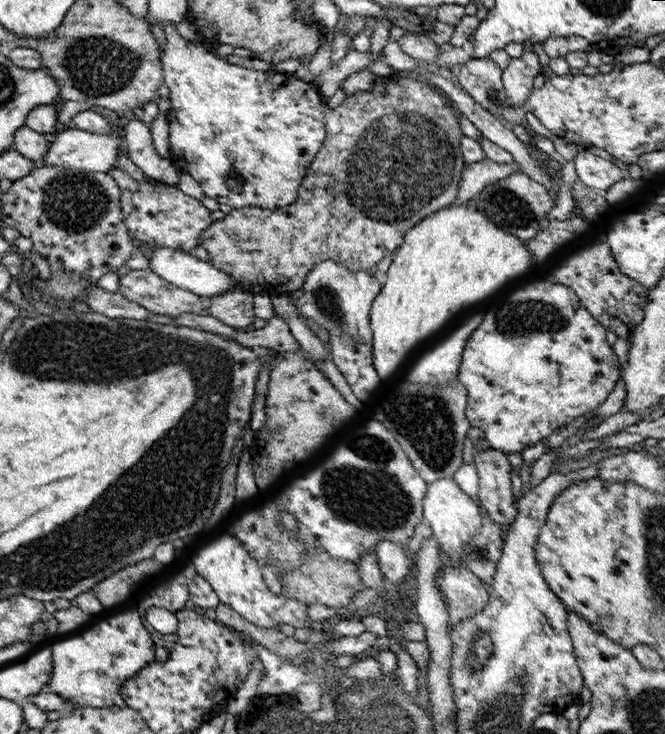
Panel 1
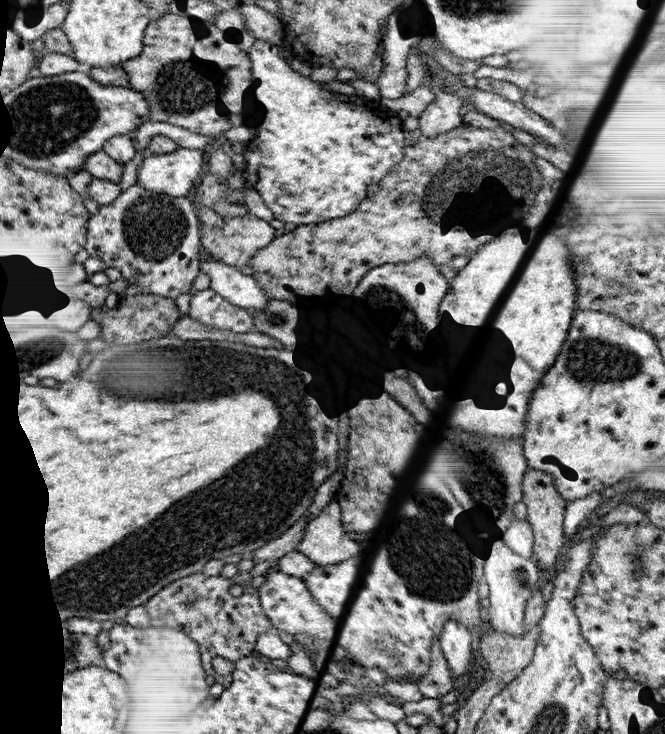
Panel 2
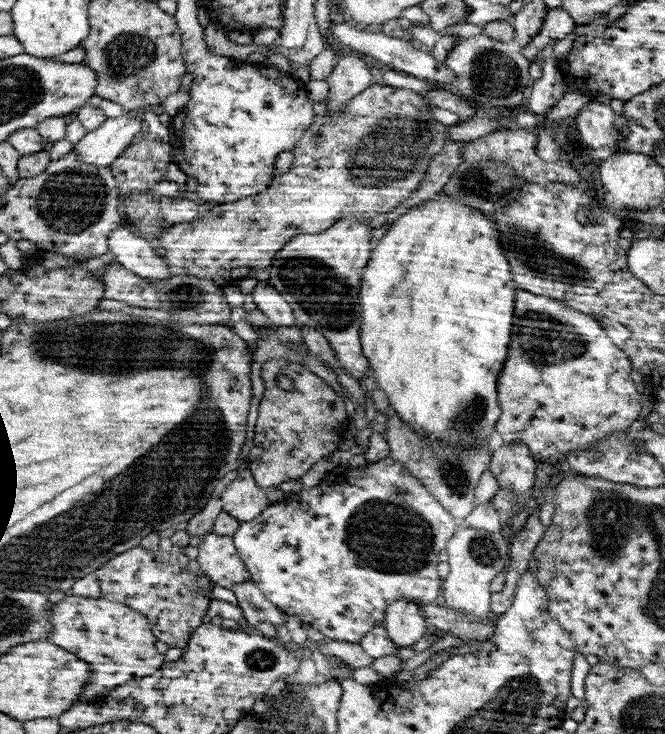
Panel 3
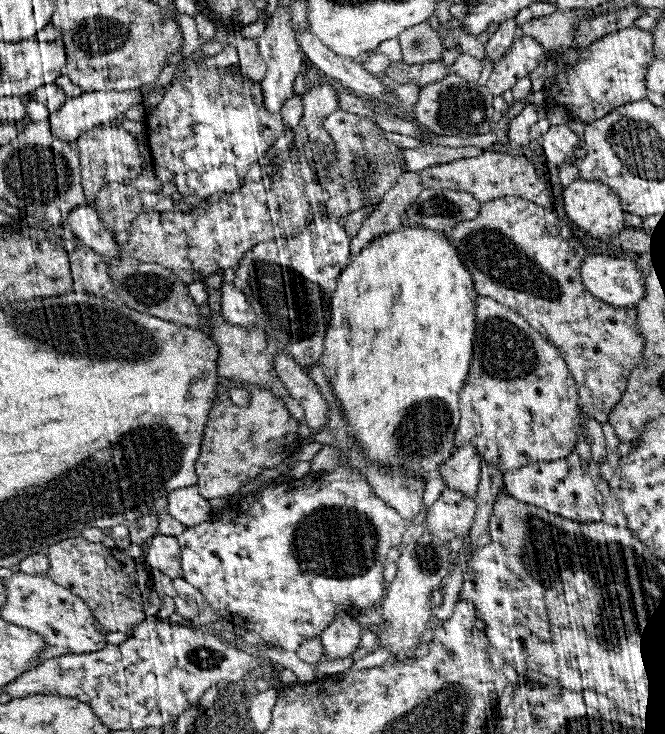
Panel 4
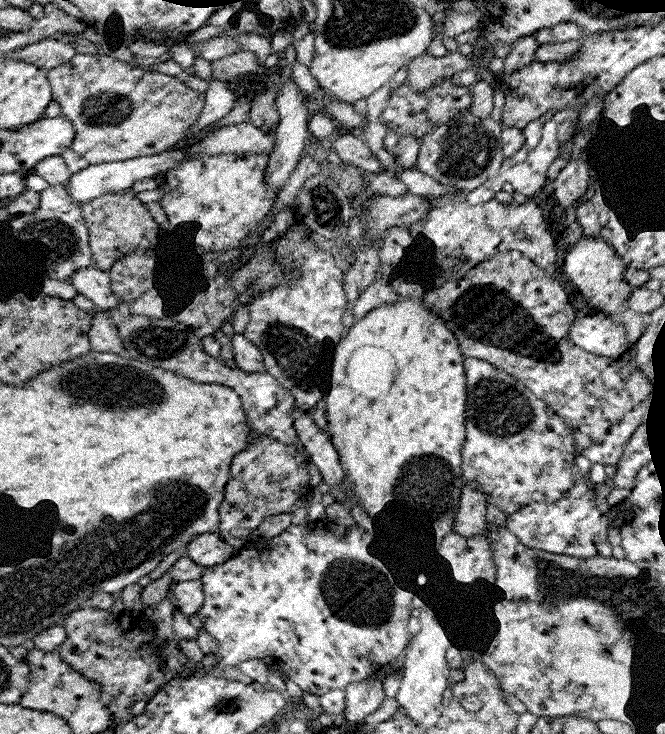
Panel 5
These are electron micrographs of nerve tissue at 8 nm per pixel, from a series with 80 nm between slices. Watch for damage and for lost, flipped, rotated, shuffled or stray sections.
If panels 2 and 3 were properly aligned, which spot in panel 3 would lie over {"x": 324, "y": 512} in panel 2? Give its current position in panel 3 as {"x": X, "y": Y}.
{"x": 239, "y": 473}

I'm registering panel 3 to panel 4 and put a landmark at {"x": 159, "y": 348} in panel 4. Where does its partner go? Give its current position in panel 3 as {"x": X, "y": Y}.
{"x": 199, "y": 349}

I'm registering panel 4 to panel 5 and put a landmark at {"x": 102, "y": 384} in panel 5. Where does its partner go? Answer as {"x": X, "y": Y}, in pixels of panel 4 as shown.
{"x": 86, "y": 328}

